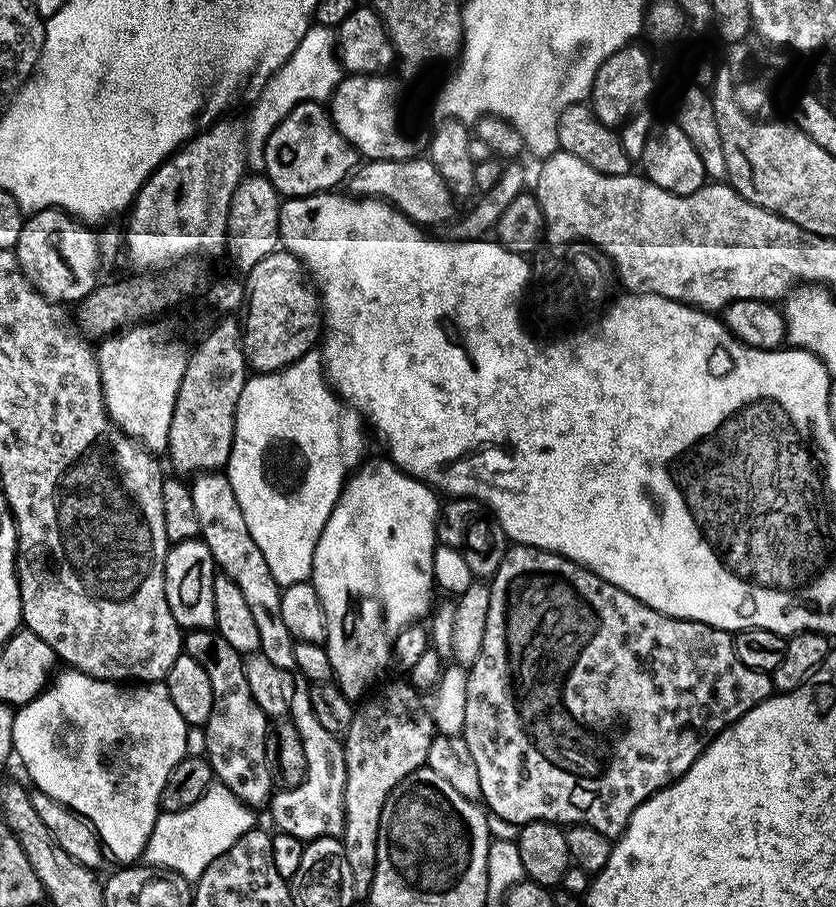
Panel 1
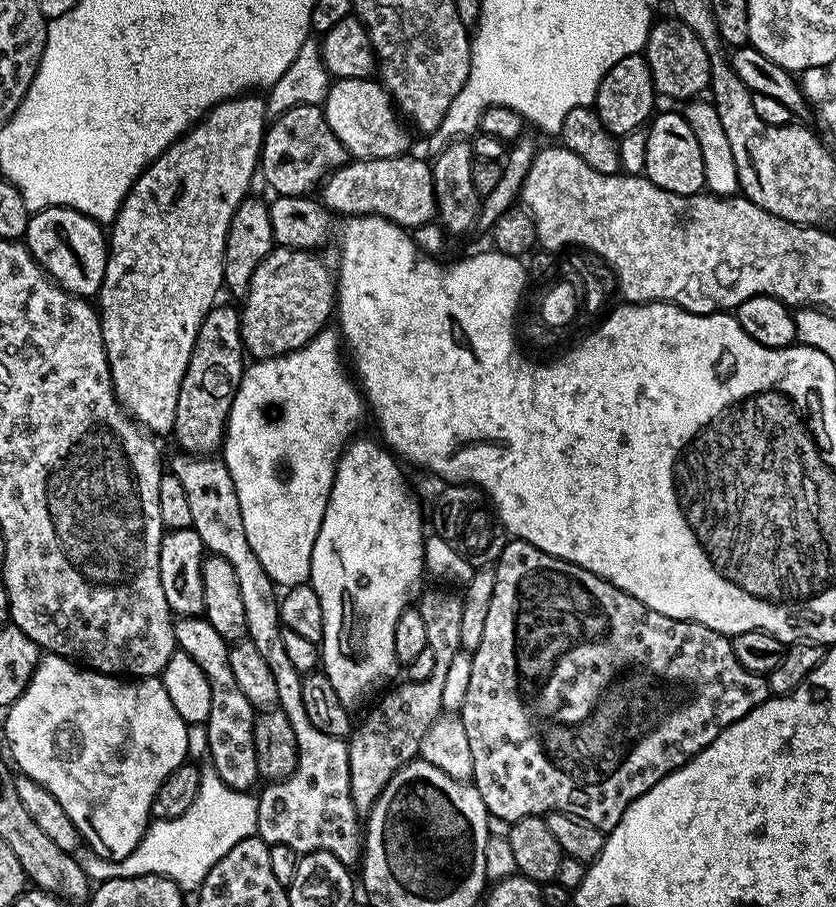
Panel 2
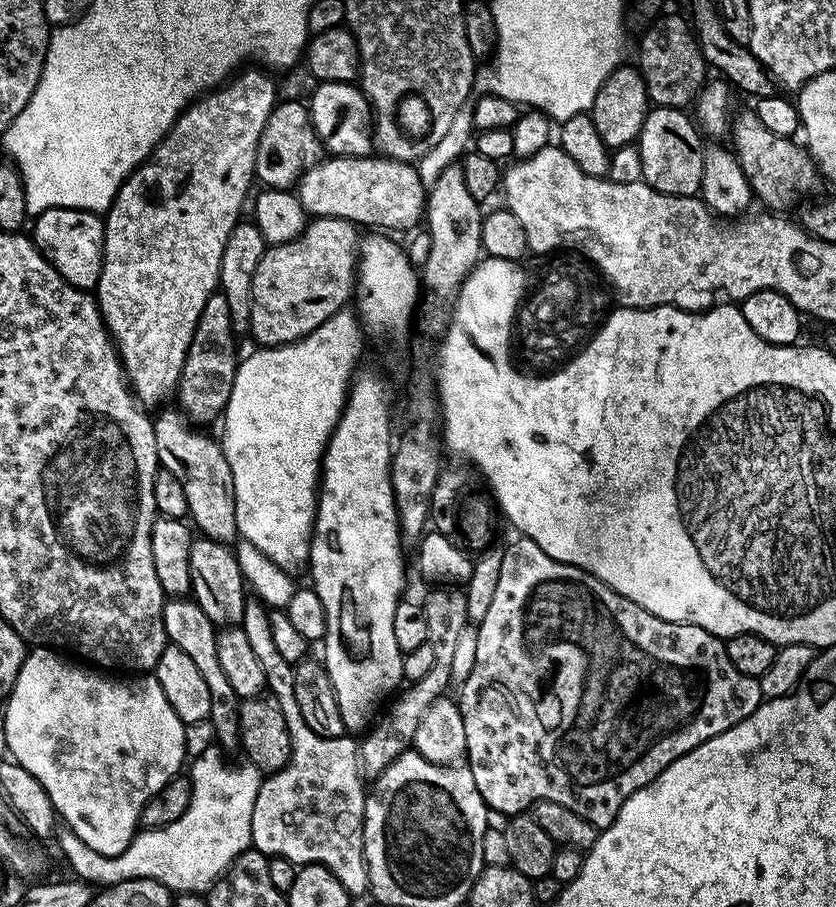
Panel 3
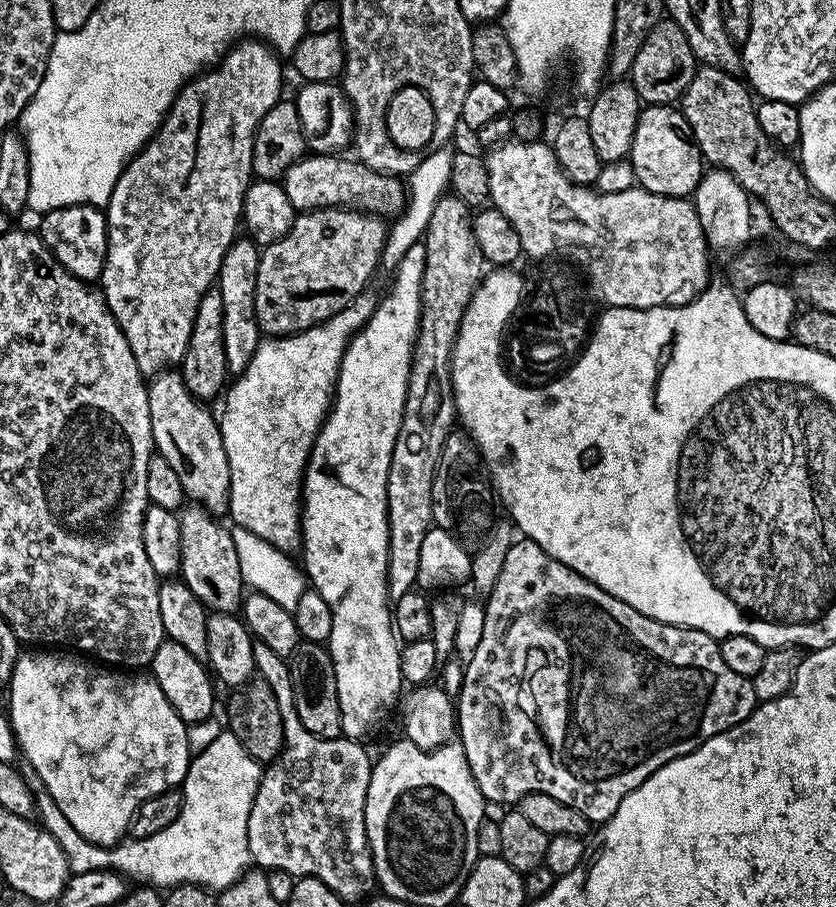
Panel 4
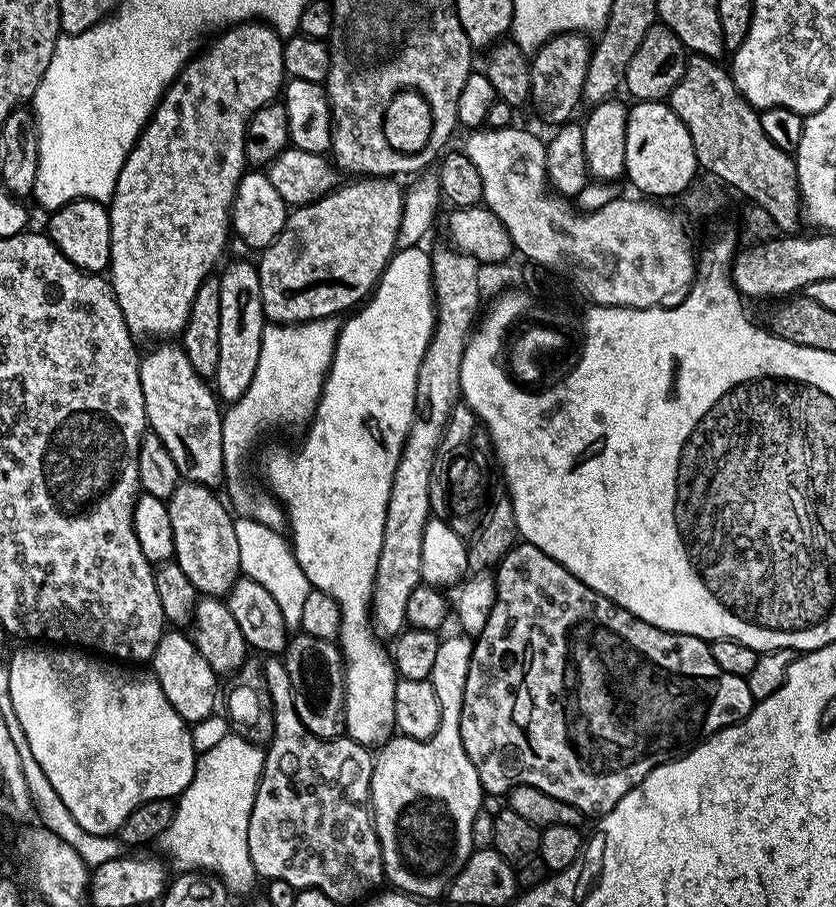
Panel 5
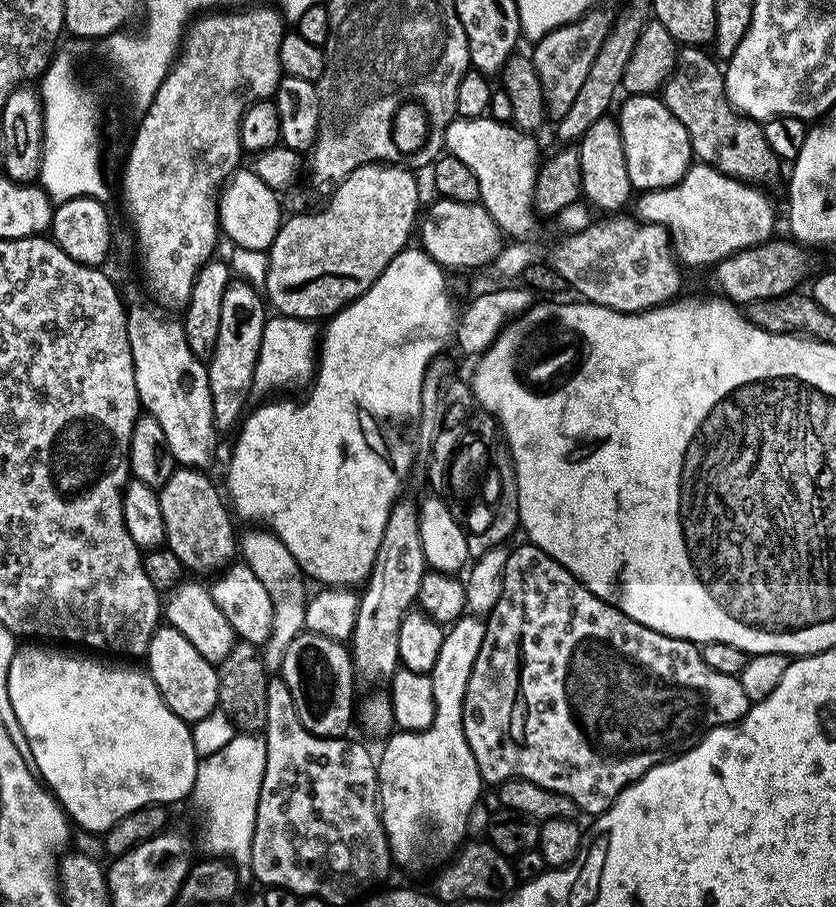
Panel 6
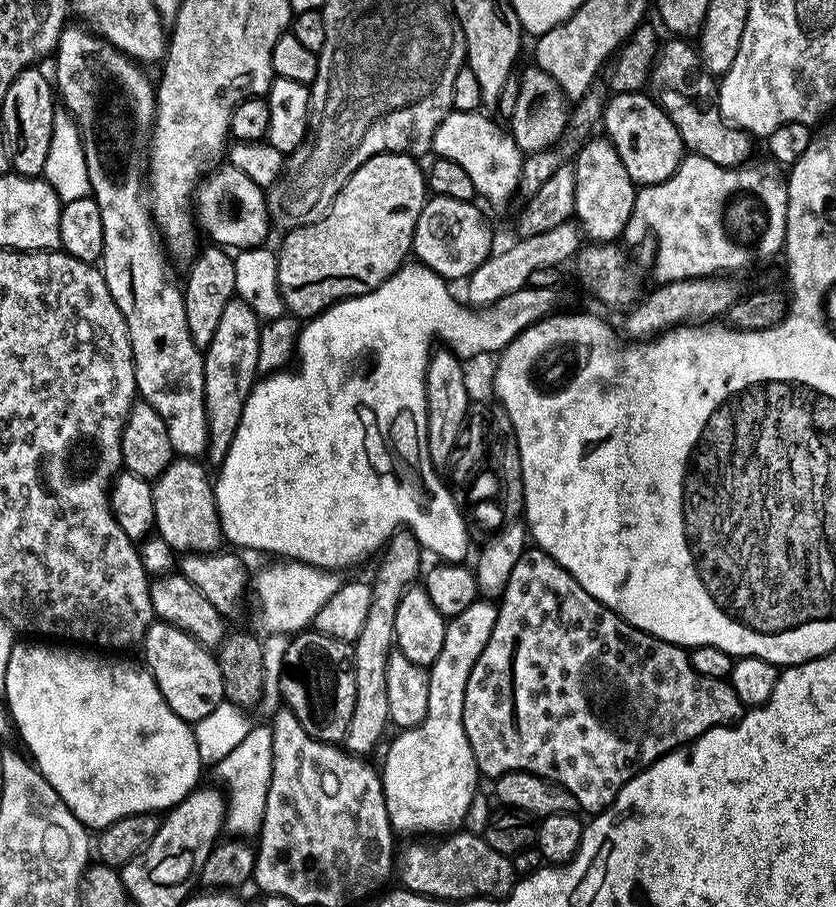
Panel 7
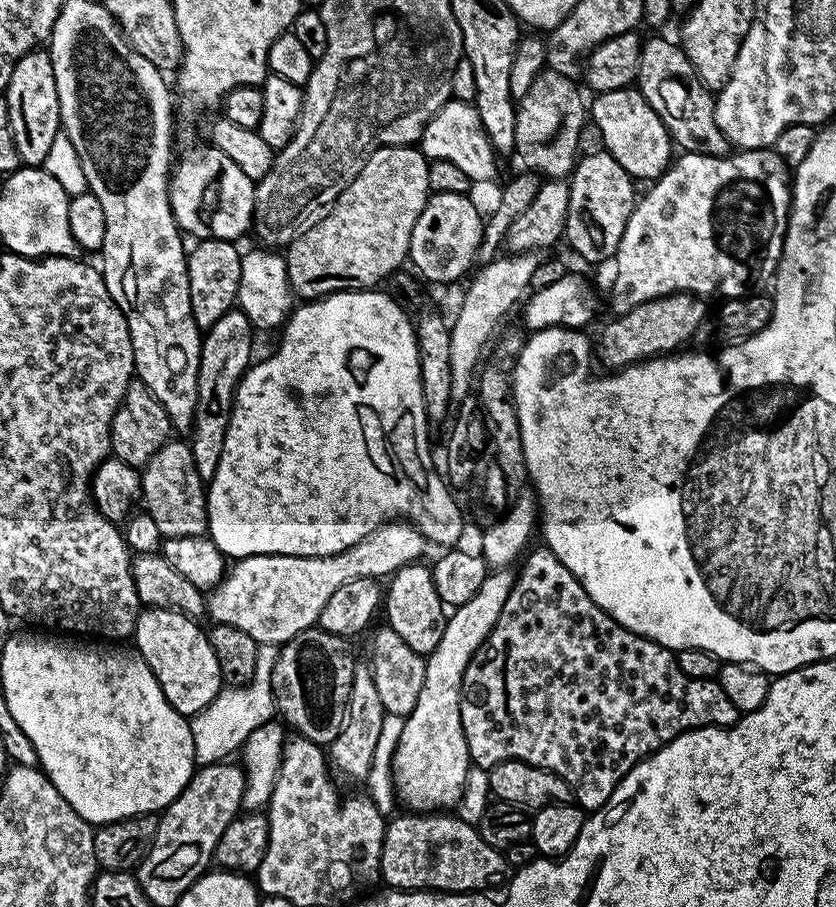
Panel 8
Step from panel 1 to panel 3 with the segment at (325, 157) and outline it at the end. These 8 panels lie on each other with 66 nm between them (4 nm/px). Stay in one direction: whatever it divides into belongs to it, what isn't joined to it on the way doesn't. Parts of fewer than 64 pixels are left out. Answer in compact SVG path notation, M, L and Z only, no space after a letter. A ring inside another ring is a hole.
M281 99L273 108L270 118L266 118L266 126L258 138L255 174L255 179L259 183L261 180L265 189L291 189L300 183L306 170L325 159L326 149L312 125L311 111L302 105L300 100Z

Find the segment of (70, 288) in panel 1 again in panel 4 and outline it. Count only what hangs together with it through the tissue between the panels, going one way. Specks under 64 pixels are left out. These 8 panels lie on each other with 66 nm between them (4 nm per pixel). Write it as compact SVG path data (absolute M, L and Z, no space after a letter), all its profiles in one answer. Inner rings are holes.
M71 204L43 213L38 235L54 258L72 276L89 282L99 281L108 253L108 222L105 213L91 204Z

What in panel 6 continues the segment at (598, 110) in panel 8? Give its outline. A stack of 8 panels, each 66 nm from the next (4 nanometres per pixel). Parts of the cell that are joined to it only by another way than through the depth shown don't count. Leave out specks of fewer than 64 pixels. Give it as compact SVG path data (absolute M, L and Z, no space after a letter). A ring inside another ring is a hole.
M656 94L629 95L620 108L618 123L622 146L626 150L626 170L633 189L669 188L677 184L694 163L690 134Z

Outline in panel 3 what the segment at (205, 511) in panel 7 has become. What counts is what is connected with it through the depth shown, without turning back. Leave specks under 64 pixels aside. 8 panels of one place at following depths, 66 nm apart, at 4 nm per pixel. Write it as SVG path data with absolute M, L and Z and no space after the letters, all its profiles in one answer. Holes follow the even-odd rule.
M206 535L193 539L190 546L190 578L192 579L191 599L195 600L198 606L202 606L202 610L206 610L206 618L210 618L212 624L217 626L243 625L244 610L250 596L248 592L244 593L244 590L246 591L245 578L242 570L239 569L236 553L229 545L212 540Z

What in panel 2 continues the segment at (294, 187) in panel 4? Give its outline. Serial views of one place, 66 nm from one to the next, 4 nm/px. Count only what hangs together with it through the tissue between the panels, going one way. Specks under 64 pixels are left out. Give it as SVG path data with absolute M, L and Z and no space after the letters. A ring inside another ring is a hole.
M413 154L378 158L353 159L323 181L322 203L329 213L341 212L341 217L381 216L411 230L433 223L436 216L436 195L432 189L432 165Z

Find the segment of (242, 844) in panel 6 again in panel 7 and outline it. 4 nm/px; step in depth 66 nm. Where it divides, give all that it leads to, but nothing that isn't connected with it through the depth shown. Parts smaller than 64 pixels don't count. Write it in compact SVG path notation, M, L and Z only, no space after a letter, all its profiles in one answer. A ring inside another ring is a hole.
M257 723L230 750L228 754L214 765L216 776L221 780L223 791L226 793L226 828L229 833L240 838L255 837L262 826L262 818L266 808L266 794L270 784L272 769L272 729L267 723Z

